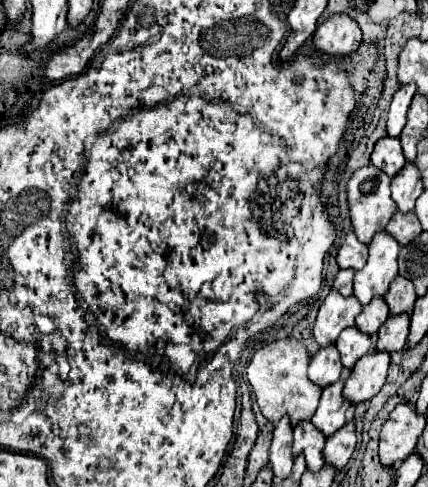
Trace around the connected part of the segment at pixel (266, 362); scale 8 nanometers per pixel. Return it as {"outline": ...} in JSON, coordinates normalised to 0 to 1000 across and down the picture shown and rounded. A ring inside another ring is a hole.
{"outline":[[[654,694],[640,698],[631,706],[617,706],[612,715],[603,715],[579,747],[579,784],[593,801],[598,825],[612,842],[612,850],[645,871],[659,854],[678,854],[682,875],[692,875],[701,862],[724,862],[729,850],[738,846],[743,821],[748,821],[748,793],[738,793],[724,776],[715,776],[715,756],[720,756],[720,739],[724,727],[715,719],[715,710],[682,694]]]}

